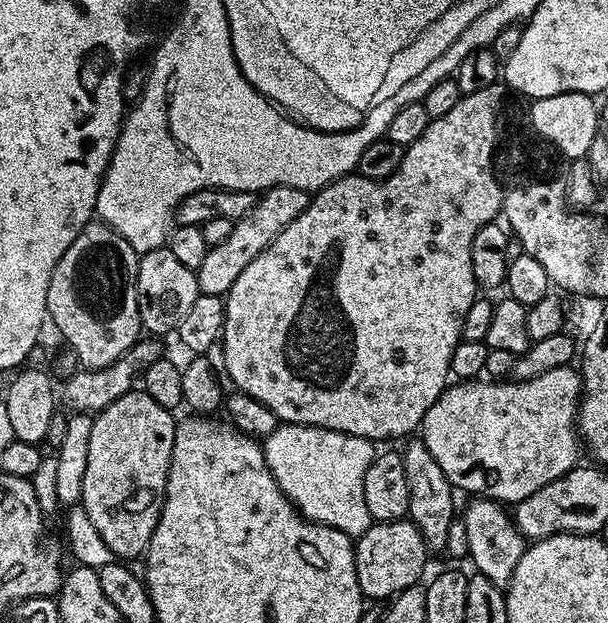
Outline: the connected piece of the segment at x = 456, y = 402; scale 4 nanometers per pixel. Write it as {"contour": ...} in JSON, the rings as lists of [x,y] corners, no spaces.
{"contour":[[[571,365],[550,368],[529,382],[515,380],[460,380],[449,385],[430,404],[422,423],[422,441],[430,448],[430,456],[438,460],[446,480],[457,490],[465,490],[476,498],[491,498],[501,504],[515,504],[534,496],[538,488],[546,488],[550,480],[558,480],[581,461],[582,442],[578,437],[578,411],[582,393],[582,374]]]}

